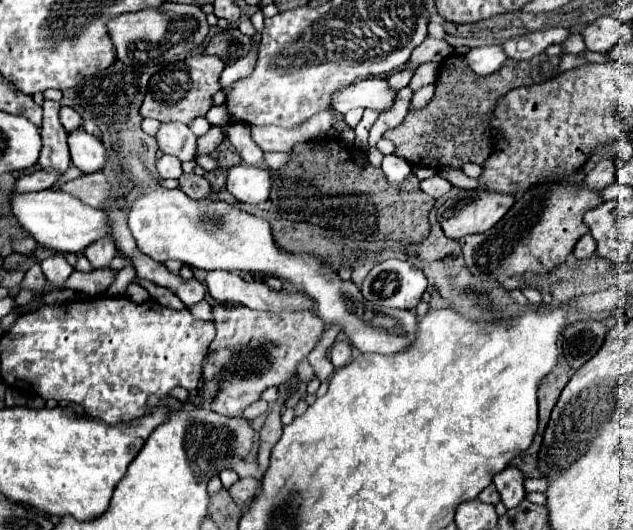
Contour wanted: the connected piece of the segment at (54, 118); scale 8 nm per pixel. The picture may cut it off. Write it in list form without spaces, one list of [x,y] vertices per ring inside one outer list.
[[[46,100],[42,104],[44,108],[44,118],[40,124],[40,134],[44,148],[40,152],[40,168],[42,170],[56,170],[64,174],[70,166],[70,150],[68,150],[68,132],[64,126],[60,126],[60,104]]]

